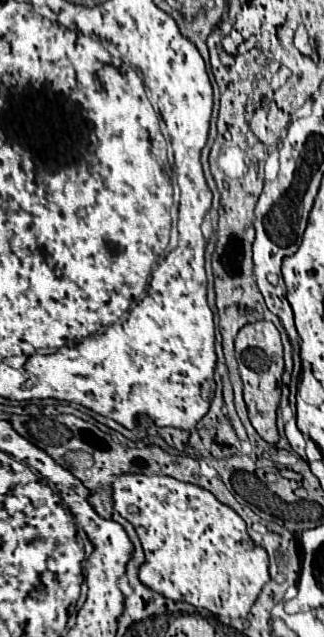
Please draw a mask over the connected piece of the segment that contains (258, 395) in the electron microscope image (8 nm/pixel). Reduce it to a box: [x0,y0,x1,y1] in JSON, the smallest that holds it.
[235,321,283,443]

